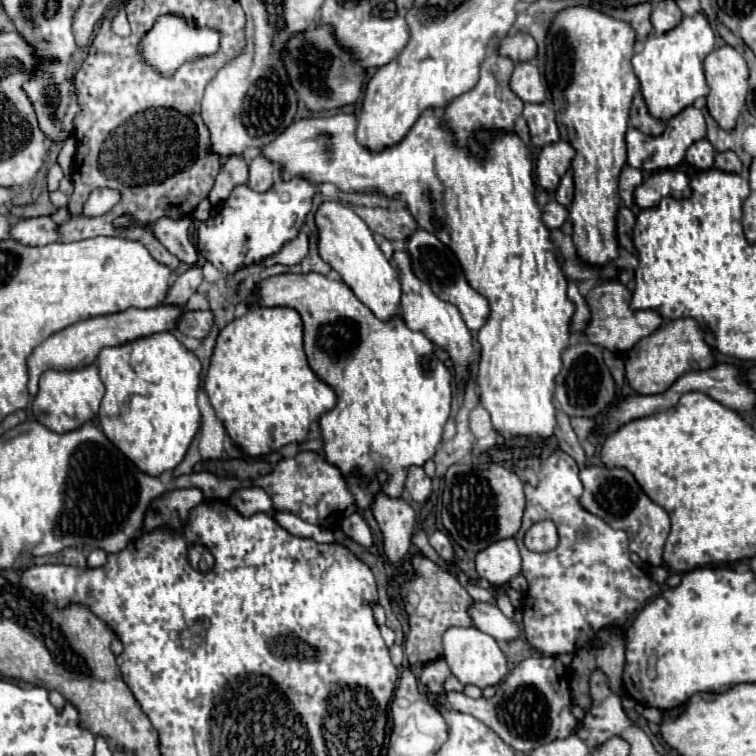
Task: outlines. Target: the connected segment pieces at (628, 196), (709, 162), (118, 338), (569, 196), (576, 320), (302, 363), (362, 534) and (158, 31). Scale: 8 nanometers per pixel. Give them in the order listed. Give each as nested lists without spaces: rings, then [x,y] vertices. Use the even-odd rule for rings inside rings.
[[[626,165],[620,173],[620,197],[626,207],[634,205],[634,189],[642,183],[642,171]]]
[[[700,139],[696,143],[692,143],[686,151],[686,161],[698,169],[698,171],[708,171],[714,167],[714,147],[710,145],[708,139]]]
[[[160,305],[154,309],[126,309],[122,313],[114,313],[114,315],[100,315],[100,317],[92,317],[80,323],[74,323],[54,335],[50,335],[46,341],[42,341],[30,355],[28,355],[28,391],[30,395],[38,393],[38,377],[48,371],[48,369],[56,369],[56,371],[64,371],[64,369],[82,369],[88,367],[96,361],[98,353],[102,347],[112,347],[112,345],[122,345],[126,341],[134,341],[138,337],[146,337],[146,335],[154,335],[160,331],[170,331],[176,327],[178,317],[184,313],[184,309],[180,307],[168,307],[168,305]]]
[[[568,171],[568,173],[562,177],[562,181],[560,181],[560,185],[558,185],[556,193],[554,193],[554,199],[556,199],[560,205],[564,205],[564,207],[568,207],[568,205],[572,203],[572,199],[574,199],[572,171]]]
[[[568,283],[568,299],[576,305],[576,311],[570,321],[570,333],[582,333],[590,321],[590,309],[574,283]]]
[[[254,307],[248,315],[230,321],[218,335],[204,391],[232,441],[250,457],[268,455],[288,443],[302,443],[310,423],[336,405],[334,389],[310,369],[302,343],[302,319],[290,307]]]
[[[352,513],[350,517],[346,517],[342,521],[342,529],[356,543],[360,543],[364,547],[370,547],[372,545],[372,531],[370,531],[366,519],[362,519],[360,513]]]
[[[174,13],[160,15],[154,21],[154,27],[138,43],[138,53],[140,53],[142,61],[166,77],[174,75],[174,71],[182,63],[214,55],[218,49],[220,49],[220,31],[218,29],[202,27],[202,25],[194,23],[192,19],[186,19],[186,17],[174,15]]]

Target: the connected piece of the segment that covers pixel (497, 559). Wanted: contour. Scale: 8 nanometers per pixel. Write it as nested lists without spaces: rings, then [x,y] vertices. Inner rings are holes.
[[[500,539],[490,547],[476,553],[476,571],[482,579],[494,585],[506,585],[512,577],[520,573],[520,553],[514,539]]]

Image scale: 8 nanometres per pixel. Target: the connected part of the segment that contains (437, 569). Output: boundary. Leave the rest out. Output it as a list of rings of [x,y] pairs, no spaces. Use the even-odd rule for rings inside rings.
[[[422,553],[412,555],[414,577],[400,585],[400,595],[404,601],[404,611],[408,615],[408,633],[404,643],[404,653],[410,661],[410,667],[420,671],[424,665],[442,657],[442,635],[452,625],[472,625],[472,617],[468,609],[474,605],[474,599],[460,585],[458,577]],[[412,597],[412,599],[410,599]]]

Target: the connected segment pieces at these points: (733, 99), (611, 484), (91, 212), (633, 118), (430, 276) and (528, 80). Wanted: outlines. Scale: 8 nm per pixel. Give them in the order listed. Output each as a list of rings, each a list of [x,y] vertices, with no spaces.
[[[722,45],[718,49],[714,49],[706,61],[704,61],[704,69],[706,69],[706,81],[710,87],[710,93],[706,97],[708,101],[708,111],[710,115],[718,121],[718,125],[726,131],[732,131],[736,125],[736,119],[740,115],[740,109],[744,105],[746,93],[748,93],[748,67],[744,57],[730,45]]]
[[[584,467],[580,471],[580,481],[584,485],[584,493],[580,503],[592,515],[598,515],[614,529],[622,529],[630,537],[630,551],[638,553],[638,557],[654,567],[662,565],[662,551],[666,537],[670,533],[670,515],[656,505],[636,483],[634,475],[624,467]]]
[[[98,187],[90,193],[90,197],[86,199],[84,207],[82,207],[82,215],[86,217],[98,217],[98,215],[106,215],[116,203],[120,201],[118,191],[110,189],[110,187]]]
[[[640,93],[634,95],[632,109],[630,109],[630,123],[632,123],[636,129],[640,129],[642,133],[652,135],[652,137],[654,137],[654,135],[662,135],[662,131],[664,131],[664,125],[648,113],[648,107],[646,107],[644,99],[640,97]]]
[[[418,229],[416,233],[410,235],[410,241],[408,241],[406,249],[412,257],[412,265],[414,265],[416,275],[422,281],[426,281],[440,299],[458,307],[458,311],[460,311],[460,315],[462,315],[462,319],[464,319],[464,323],[470,331],[478,331],[486,323],[486,319],[490,317],[490,305],[488,305],[486,297],[478,295],[478,291],[474,291],[466,283],[466,277],[462,273],[462,267],[460,267],[458,259],[454,257],[454,253],[438,237],[434,237],[432,233],[428,233],[424,229]]]
[[[532,61],[516,63],[510,87],[526,103],[542,103],[546,99],[540,71]]]

